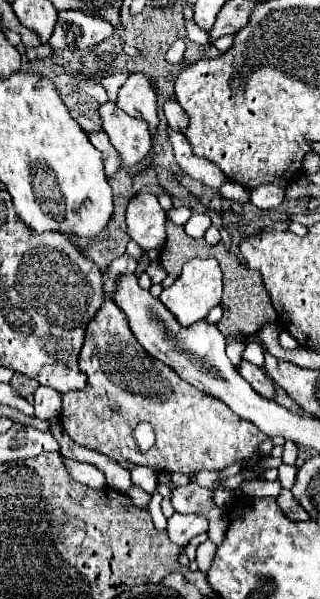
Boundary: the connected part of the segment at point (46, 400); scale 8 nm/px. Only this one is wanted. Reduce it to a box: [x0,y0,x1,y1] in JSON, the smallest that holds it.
[35,387,61,419]

